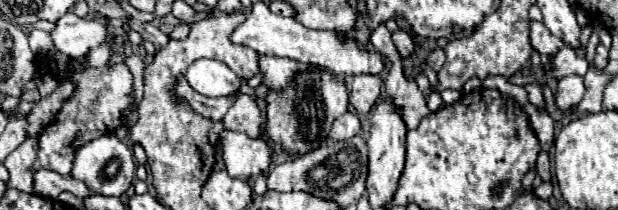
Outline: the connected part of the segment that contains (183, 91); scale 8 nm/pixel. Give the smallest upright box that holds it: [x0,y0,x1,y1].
[178,77,234,121]

